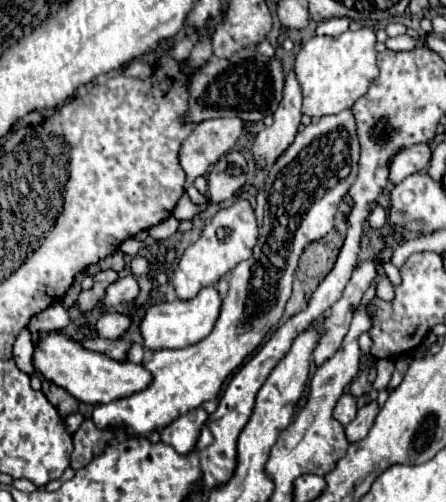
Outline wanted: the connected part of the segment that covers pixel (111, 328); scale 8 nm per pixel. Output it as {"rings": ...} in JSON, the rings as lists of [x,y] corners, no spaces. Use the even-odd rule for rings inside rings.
{"rings":[[[115,313],[109,317],[101,317],[95,325],[95,331],[103,339],[121,339],[129,327],[131,327],[131,315]]]}

